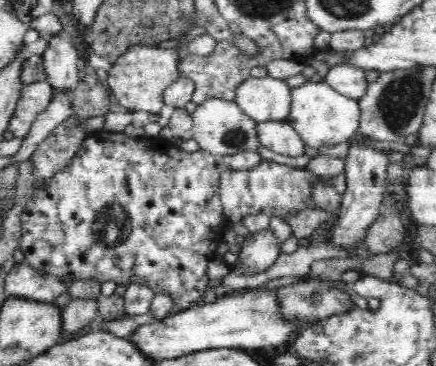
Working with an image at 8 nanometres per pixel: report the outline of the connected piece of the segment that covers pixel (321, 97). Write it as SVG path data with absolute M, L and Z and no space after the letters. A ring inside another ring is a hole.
M308 79L300 87L292 89L291 112L286 121L300 134L305 143L314 149L350 141L359 131L360 120L361 111L357 99L336 92L325 83L325 80L312 83Z

